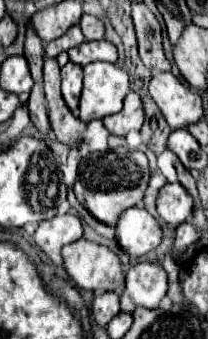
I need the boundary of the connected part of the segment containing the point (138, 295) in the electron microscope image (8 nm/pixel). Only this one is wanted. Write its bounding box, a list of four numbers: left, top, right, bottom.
[120,263,168,313]

